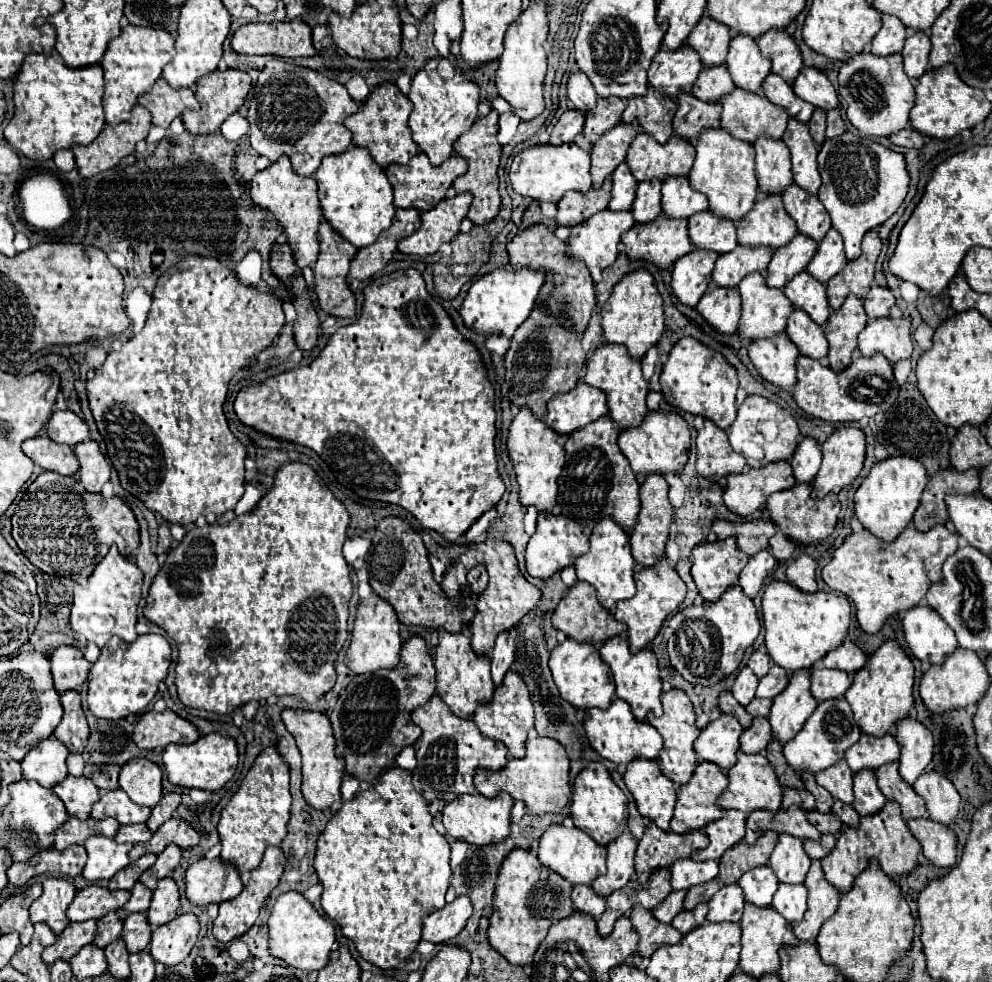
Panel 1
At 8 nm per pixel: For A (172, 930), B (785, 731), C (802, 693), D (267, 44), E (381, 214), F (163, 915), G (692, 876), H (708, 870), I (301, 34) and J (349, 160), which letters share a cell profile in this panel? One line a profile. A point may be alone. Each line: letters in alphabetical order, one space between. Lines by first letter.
A
B C
D I
E J
F
G H

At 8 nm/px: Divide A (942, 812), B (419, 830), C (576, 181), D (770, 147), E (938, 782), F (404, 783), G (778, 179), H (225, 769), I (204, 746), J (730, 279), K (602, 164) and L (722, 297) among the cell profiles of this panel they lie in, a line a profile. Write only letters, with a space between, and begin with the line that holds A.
A E
B F
C
D G
H I
J
K
L

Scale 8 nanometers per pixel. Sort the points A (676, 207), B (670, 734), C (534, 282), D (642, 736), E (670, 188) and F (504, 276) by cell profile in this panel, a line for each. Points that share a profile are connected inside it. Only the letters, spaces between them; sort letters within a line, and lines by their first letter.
A E
B
C F
D

